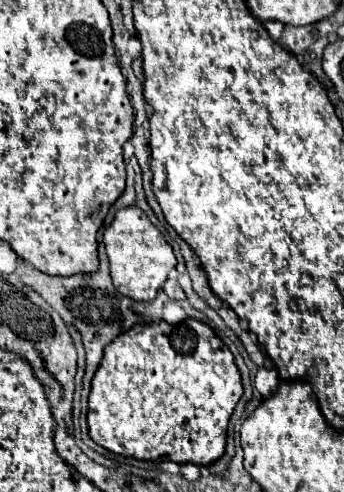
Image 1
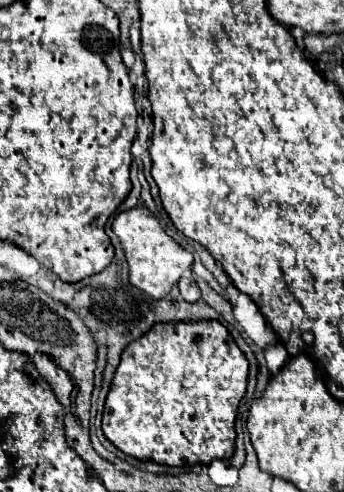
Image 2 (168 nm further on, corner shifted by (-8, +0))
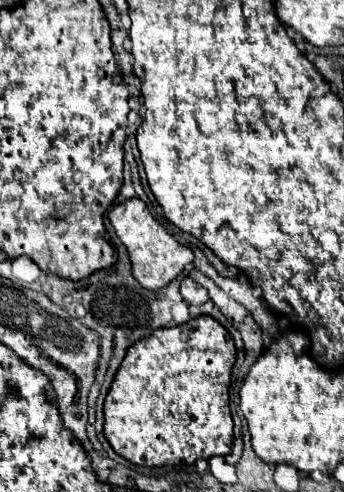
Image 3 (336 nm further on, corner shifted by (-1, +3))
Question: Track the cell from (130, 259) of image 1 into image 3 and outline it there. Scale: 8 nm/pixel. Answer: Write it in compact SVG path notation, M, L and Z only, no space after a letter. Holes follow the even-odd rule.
M129 198L109 210L109 220L117 232L117 236L127 246L133 276L139 280L139 284L147 290L159 290L165 288L169 282L173 282L187 264L193 262L193 252L187 246L181 246L147 210L145 202L135 198Z

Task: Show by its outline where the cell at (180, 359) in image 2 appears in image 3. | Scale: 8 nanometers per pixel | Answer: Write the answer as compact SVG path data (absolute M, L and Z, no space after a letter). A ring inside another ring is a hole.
M197 316L191 318L185 324L175 324L171 328L161 328L157 332L153 332L147 338L141 338L139 342L135 342L129 350L125 360L121 362L117 376L111 384L111 390L105 398L105 436L109 440L109 444L113 446L113 450L127 458L133 464L139 466L181 466L181 464L195 464L197 460L209 460L213 456L227 456L231 452L233 446L233 418L231 418L231 410L229 410L229 382L231 382L231 368L235 364L235 344L231 334L211 316Z

